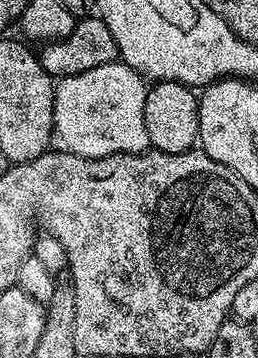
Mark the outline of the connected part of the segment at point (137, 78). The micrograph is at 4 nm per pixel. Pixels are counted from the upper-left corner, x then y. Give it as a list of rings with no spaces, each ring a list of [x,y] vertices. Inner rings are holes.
[[[123,62],[95,66],[83,74],[63,76],[53,90],[53,134],[66,152],[87,158],[118,156],[124,152],[144,152],[150,147],[143,106],[146,77]]]

